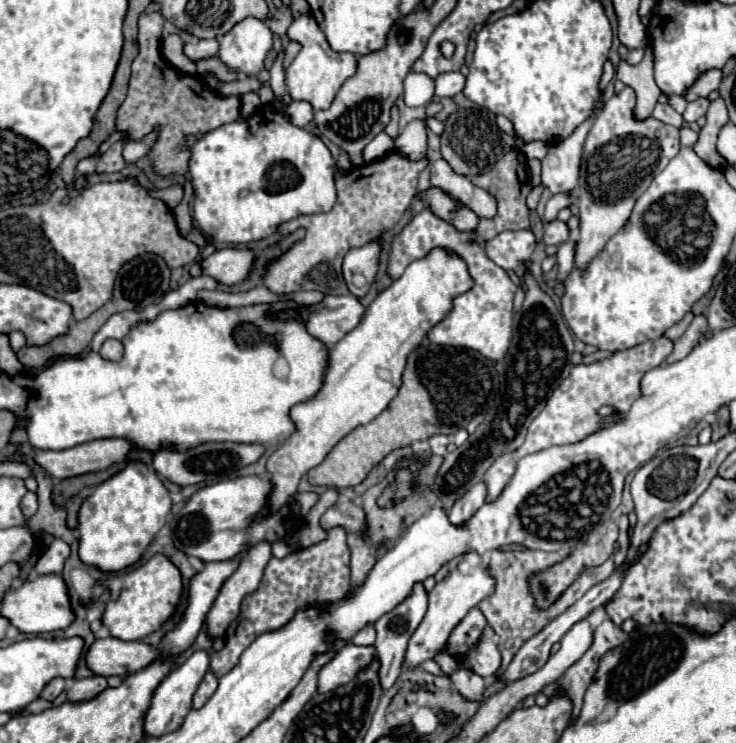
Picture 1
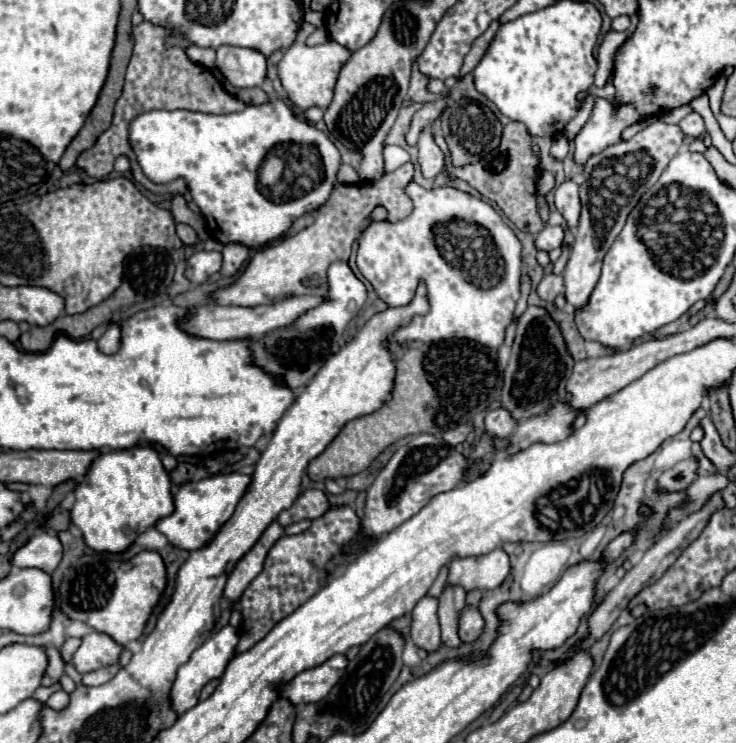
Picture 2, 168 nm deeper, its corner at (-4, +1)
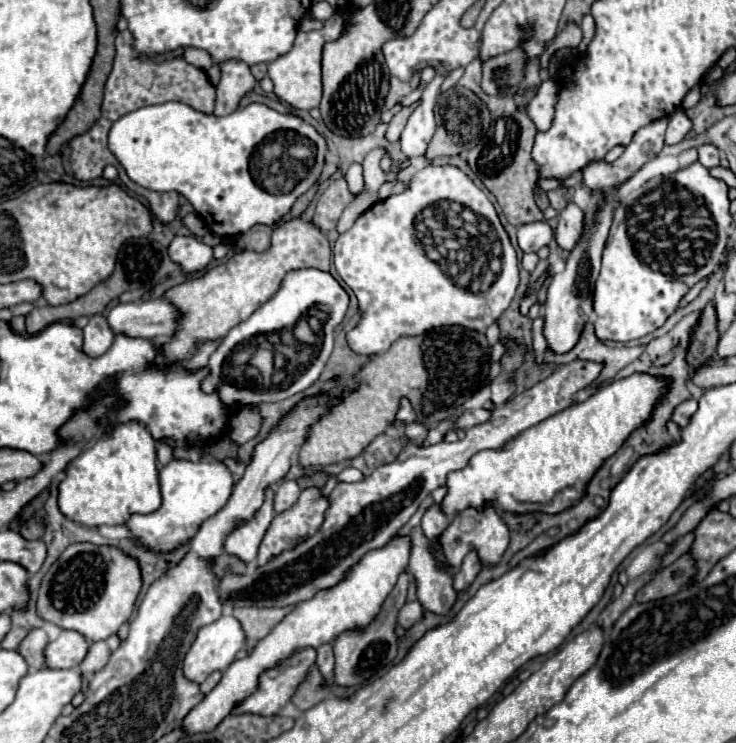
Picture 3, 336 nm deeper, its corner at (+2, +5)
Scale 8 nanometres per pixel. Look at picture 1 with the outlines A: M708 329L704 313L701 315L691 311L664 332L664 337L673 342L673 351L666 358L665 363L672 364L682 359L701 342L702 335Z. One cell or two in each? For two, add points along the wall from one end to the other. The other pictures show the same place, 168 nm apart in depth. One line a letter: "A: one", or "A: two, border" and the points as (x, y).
A: two, border (696, 313), (691, 323), (673, 342)

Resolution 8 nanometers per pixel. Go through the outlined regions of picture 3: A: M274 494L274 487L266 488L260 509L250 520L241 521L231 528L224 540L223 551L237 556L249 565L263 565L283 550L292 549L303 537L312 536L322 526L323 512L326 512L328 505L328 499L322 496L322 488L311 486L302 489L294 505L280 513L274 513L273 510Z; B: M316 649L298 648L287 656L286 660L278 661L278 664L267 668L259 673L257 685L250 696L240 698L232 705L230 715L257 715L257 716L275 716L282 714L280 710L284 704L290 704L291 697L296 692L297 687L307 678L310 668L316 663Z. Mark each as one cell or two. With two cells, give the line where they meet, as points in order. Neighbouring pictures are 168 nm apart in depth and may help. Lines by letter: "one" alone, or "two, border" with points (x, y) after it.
A: two, border (275, 513), (261, 537), (254, 563)
B: one

